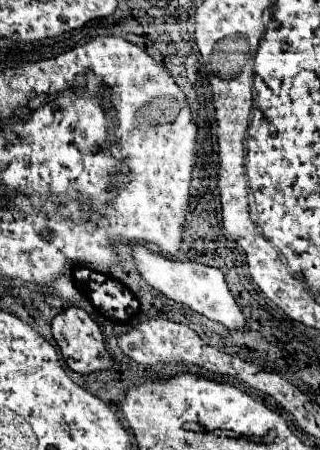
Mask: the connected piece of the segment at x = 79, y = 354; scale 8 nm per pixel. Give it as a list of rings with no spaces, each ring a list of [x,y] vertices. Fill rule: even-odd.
[[[68,307],[66,311],[58,313],[52,323],[52,337],[58,343],[62,357],[66,361],[66,365],[76,371],[76,373],[92,373],[92,371],[102,371],[102,369],[110,369],[112,367],[112,357],[104,347],[104,337],[100,333],[100,327],[96,325],[96,321],[80,307]]]

